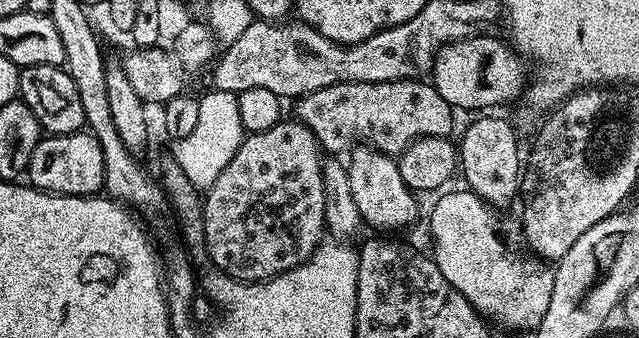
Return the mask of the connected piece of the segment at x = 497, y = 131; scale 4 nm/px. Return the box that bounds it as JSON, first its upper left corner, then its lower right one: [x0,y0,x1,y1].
[458,113,522,209]

